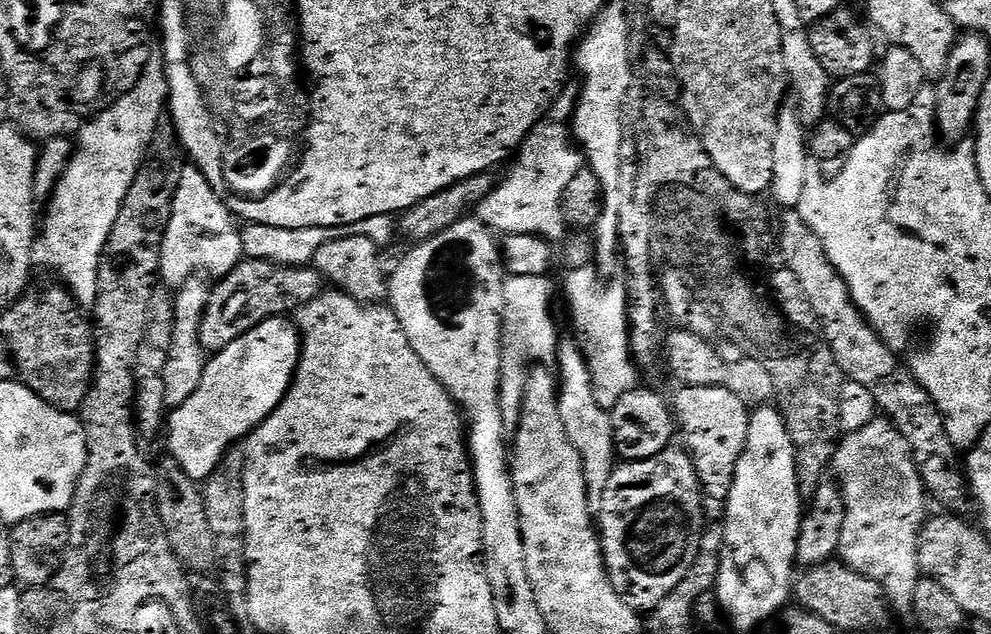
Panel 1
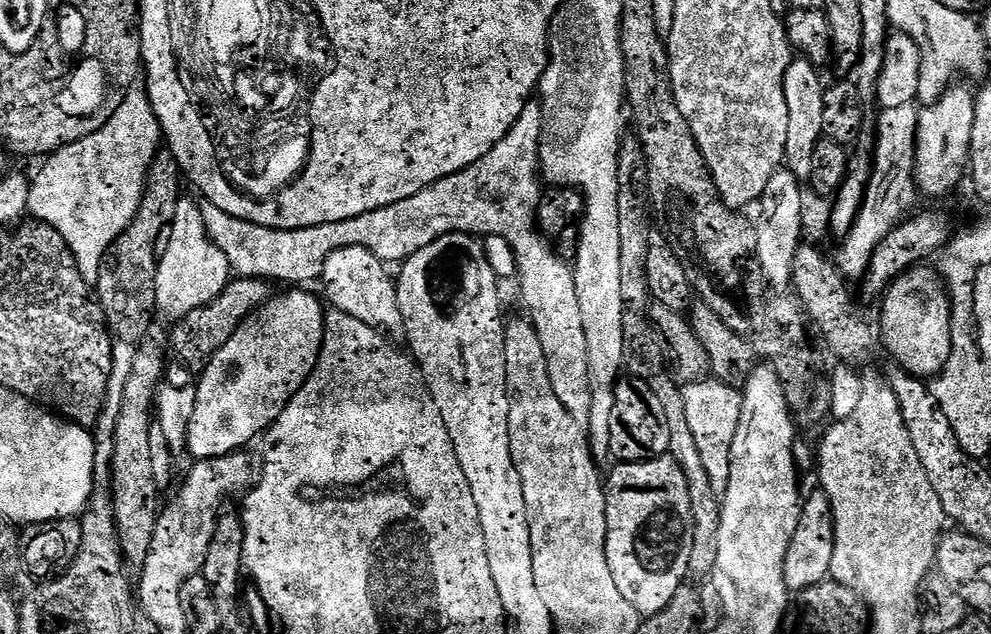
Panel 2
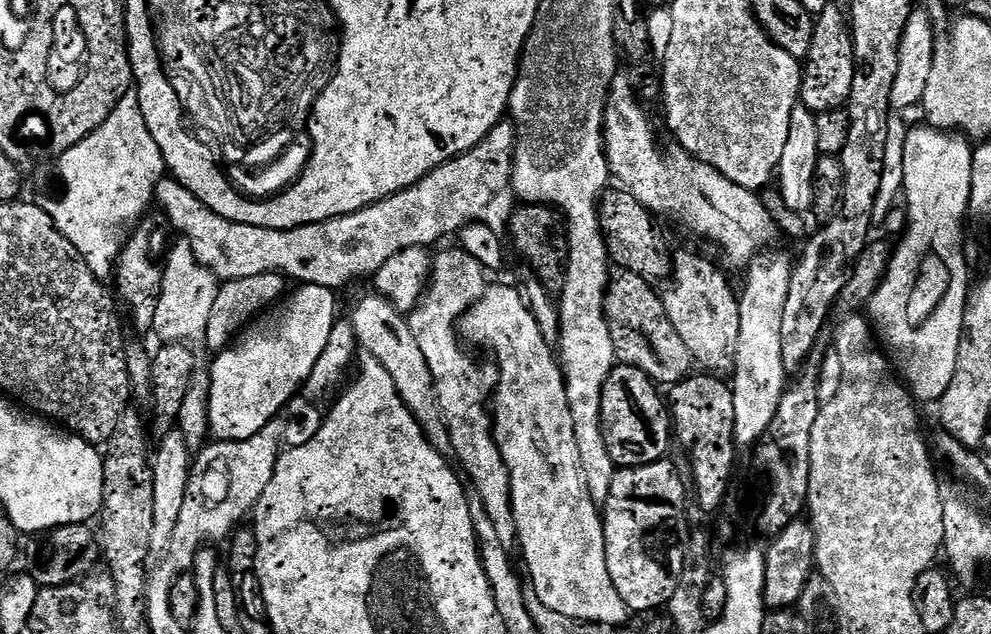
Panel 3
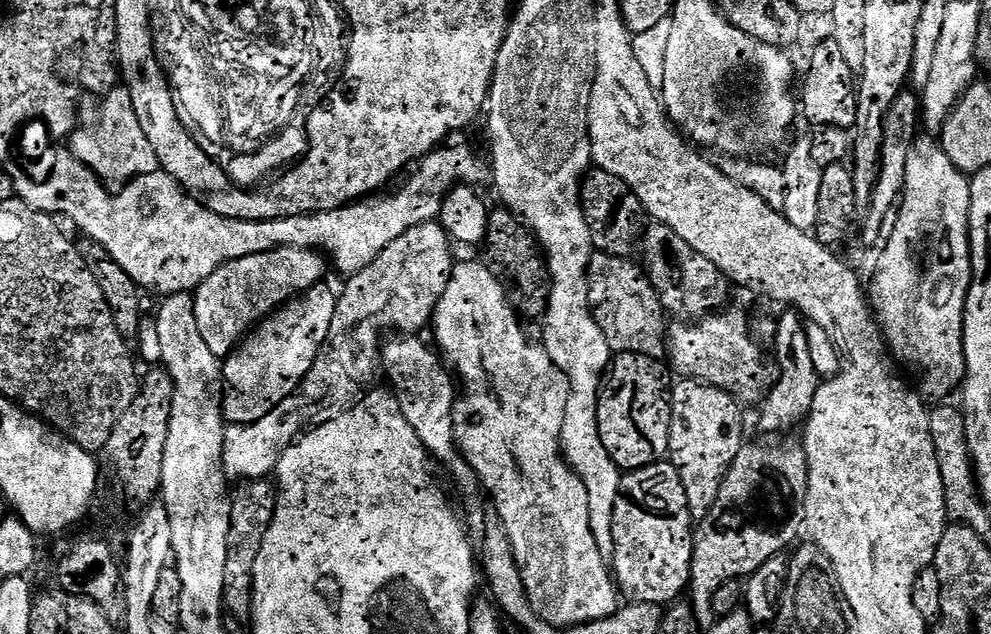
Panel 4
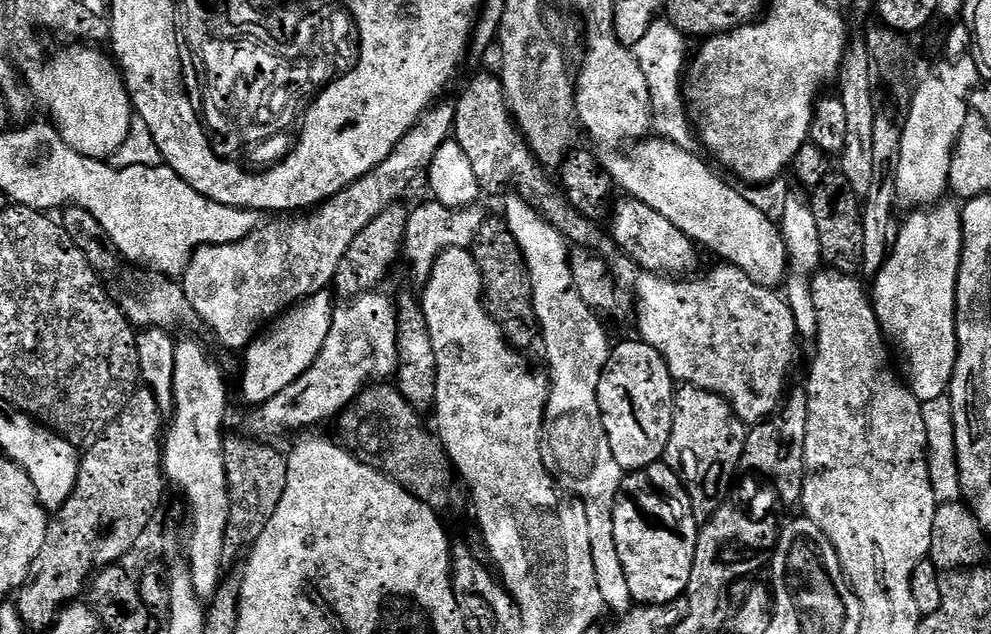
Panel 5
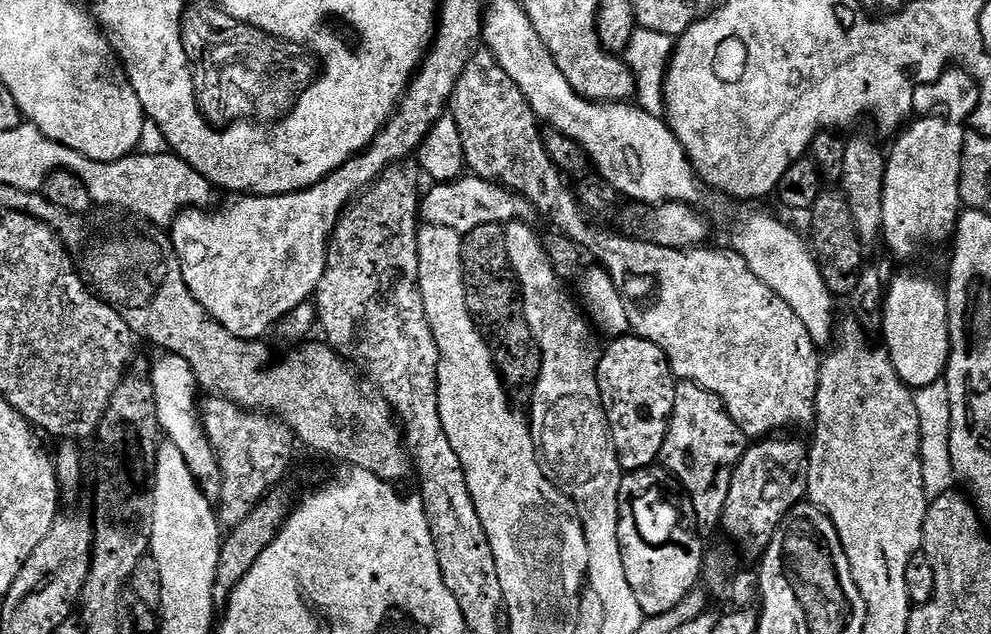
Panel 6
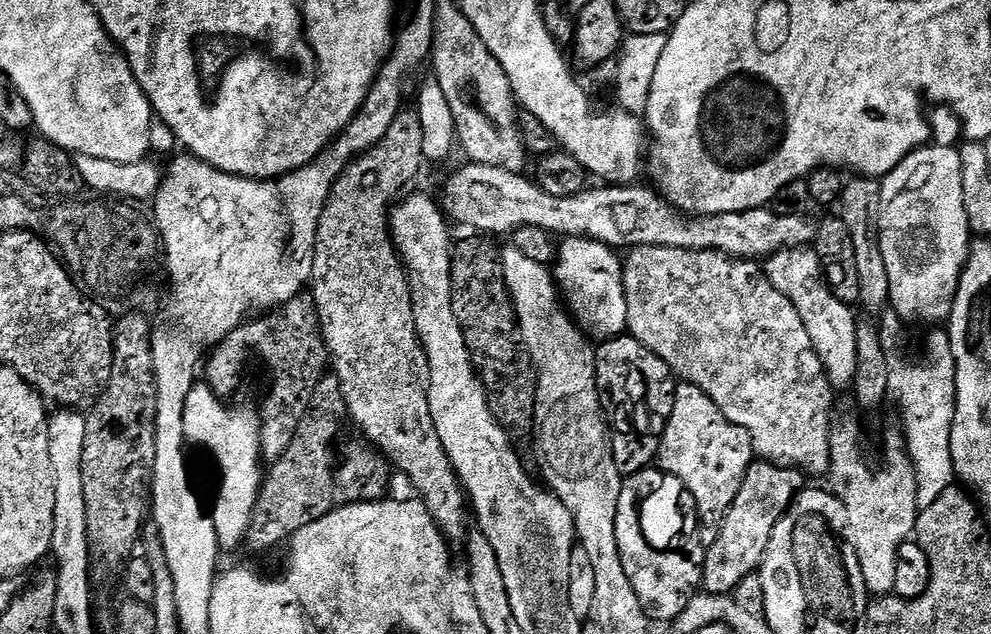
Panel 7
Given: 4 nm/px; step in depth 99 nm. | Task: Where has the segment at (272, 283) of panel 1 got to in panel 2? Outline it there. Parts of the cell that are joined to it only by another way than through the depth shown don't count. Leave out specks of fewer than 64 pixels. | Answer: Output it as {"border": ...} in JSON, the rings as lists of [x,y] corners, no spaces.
{"border":[[[236,278],[228,283],[222,294],[218,294],[218,298],[214,298],[214,302],[198,310],[190,310],[190,314],[171,325],[168,333],[171,359],[176,359],[184,368],[203,370],[212,361],[214,354],[222,350],[222,346],[226,346],[226,342],[235,334],[241,322],[270,299],[268,288],[270,284],[267,280]]]}

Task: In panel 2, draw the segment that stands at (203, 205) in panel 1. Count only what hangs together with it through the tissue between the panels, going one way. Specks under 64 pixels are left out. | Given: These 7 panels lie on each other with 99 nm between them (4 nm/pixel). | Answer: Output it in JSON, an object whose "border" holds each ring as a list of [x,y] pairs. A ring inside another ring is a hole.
{"border":[[[181,198],[178,210],[166,232],[166,243],[158,256],[156,266],[156,307],[165,321],[181,320],[190,310],[198,310],[230,283],[230,269],[226,254],[214,246],[204,228],[204,219],[200,214],[201,205],[188,198]],[[168,240],[168,245],[167,244]],[[165,247],[165,248],[164,248]],[[168,319],[168,320],[167,320]]]}

